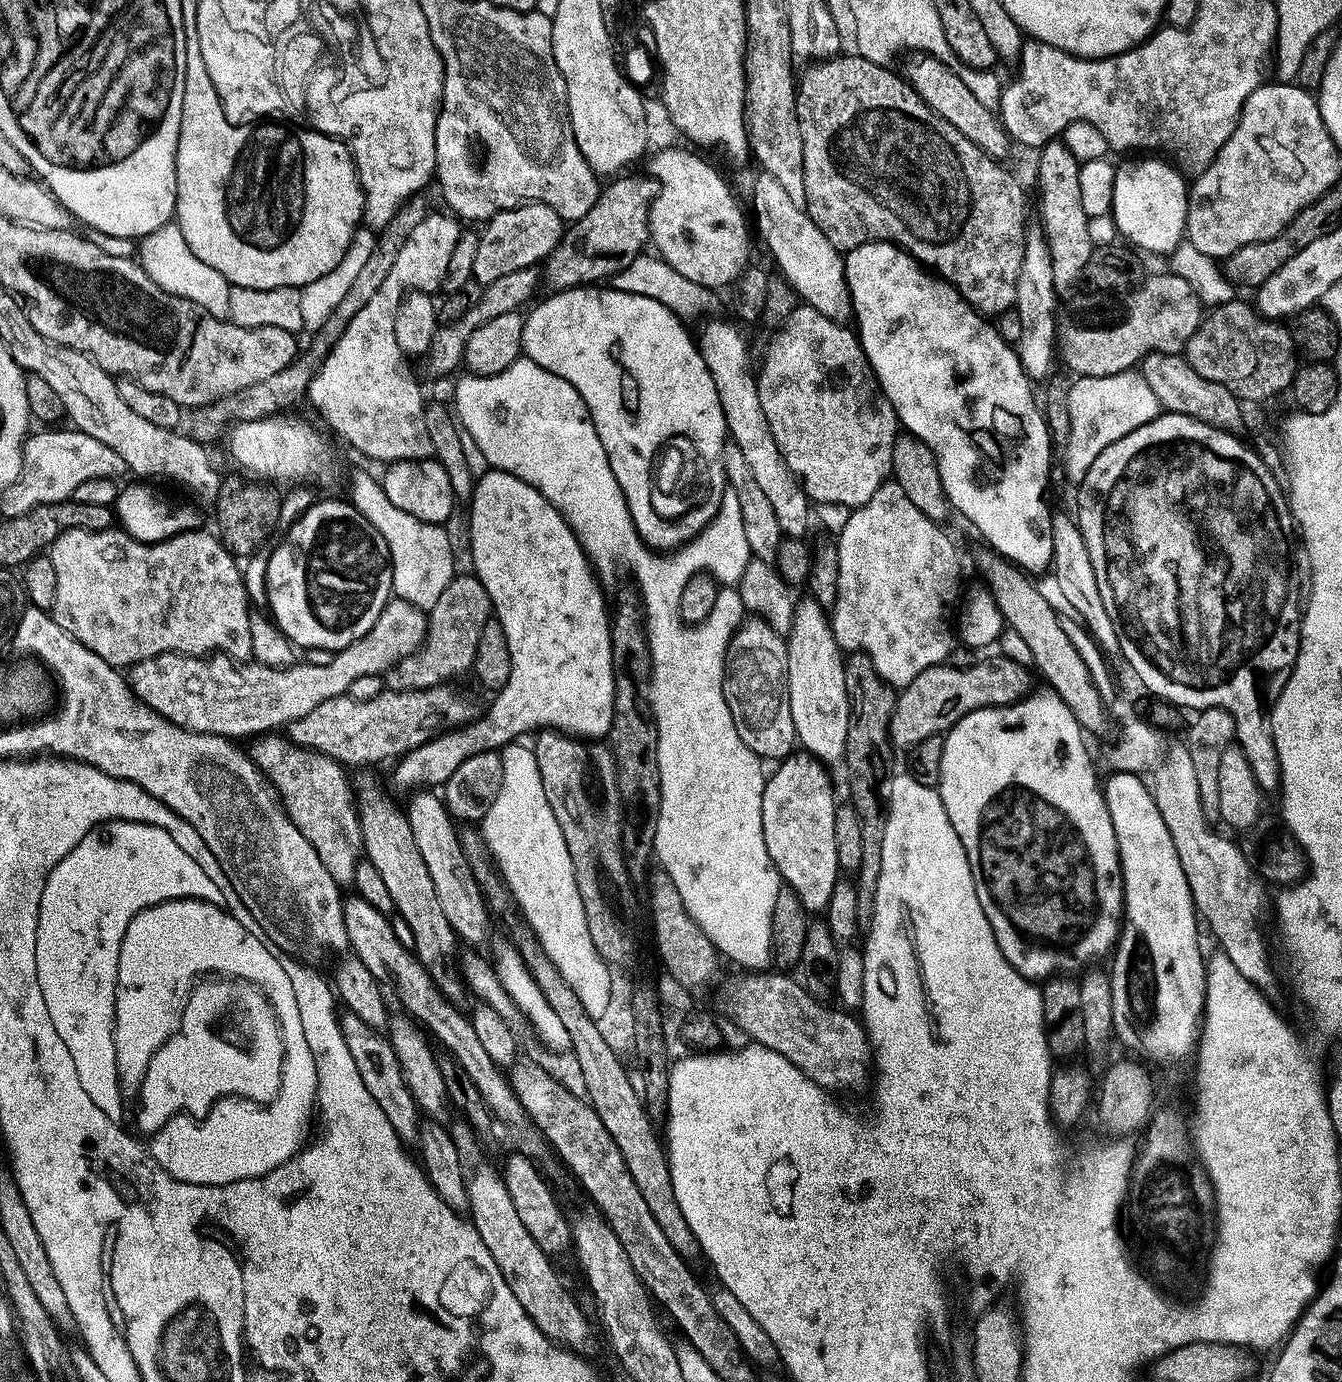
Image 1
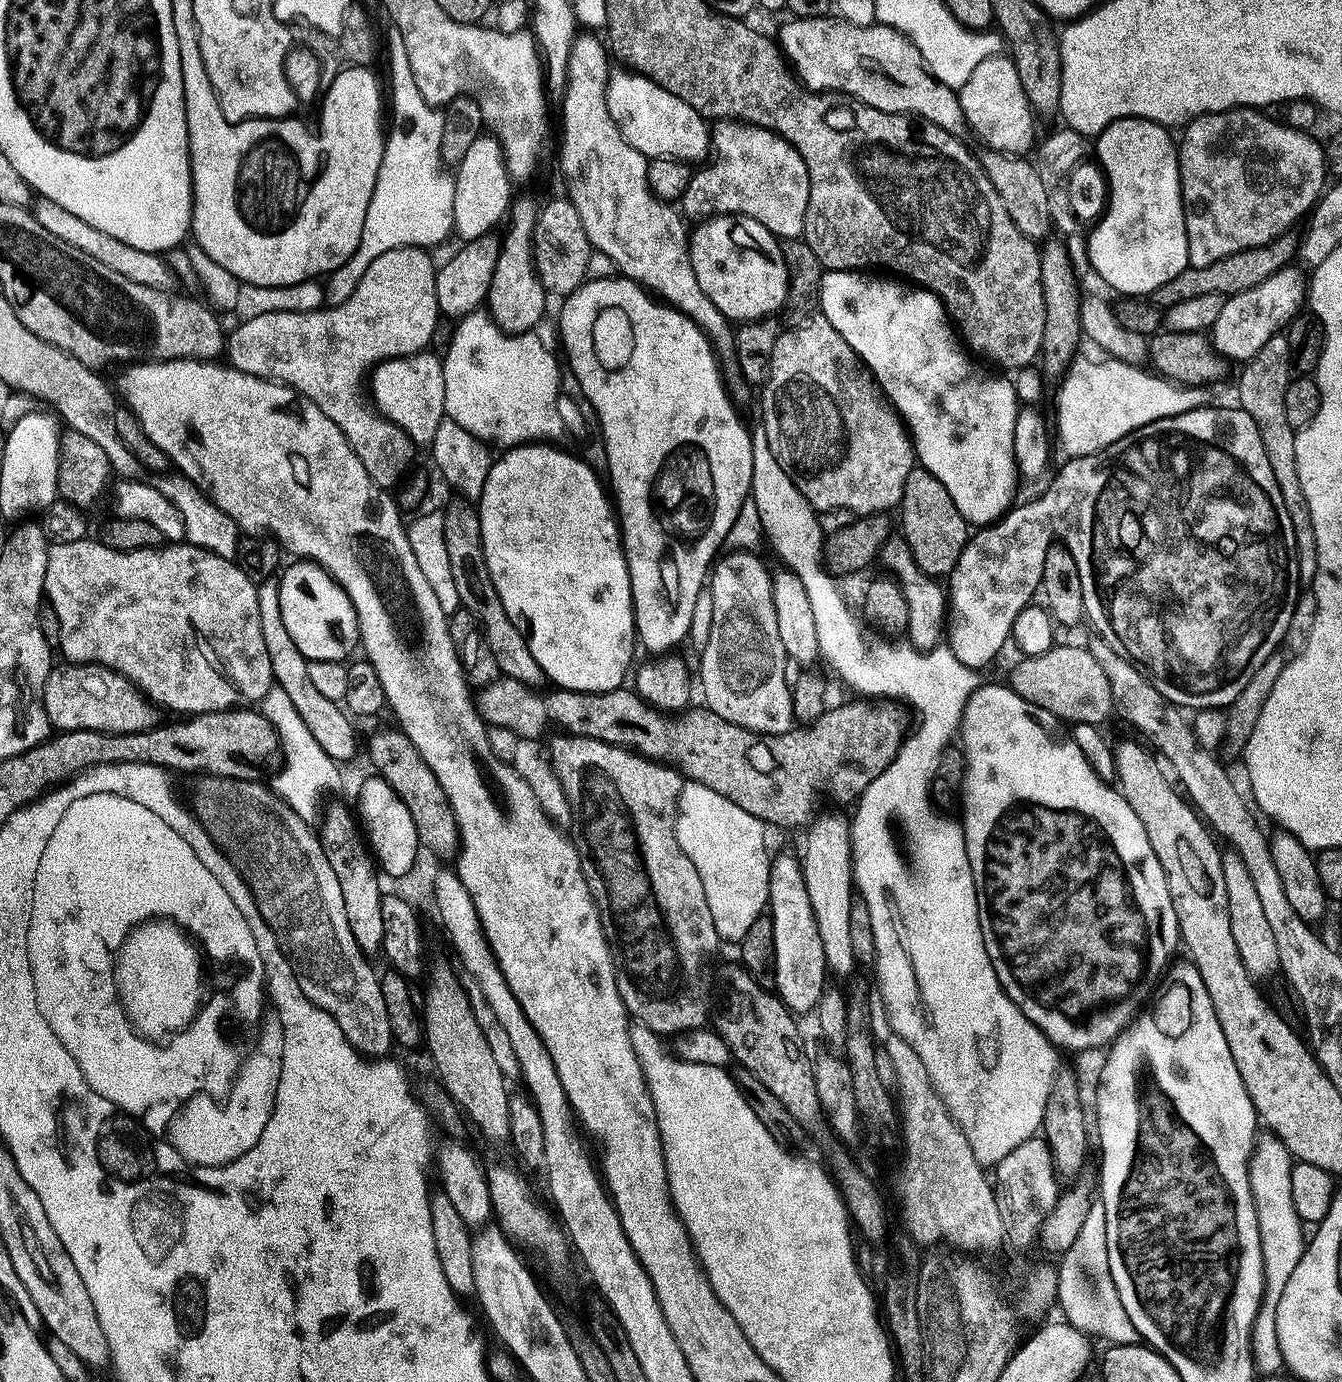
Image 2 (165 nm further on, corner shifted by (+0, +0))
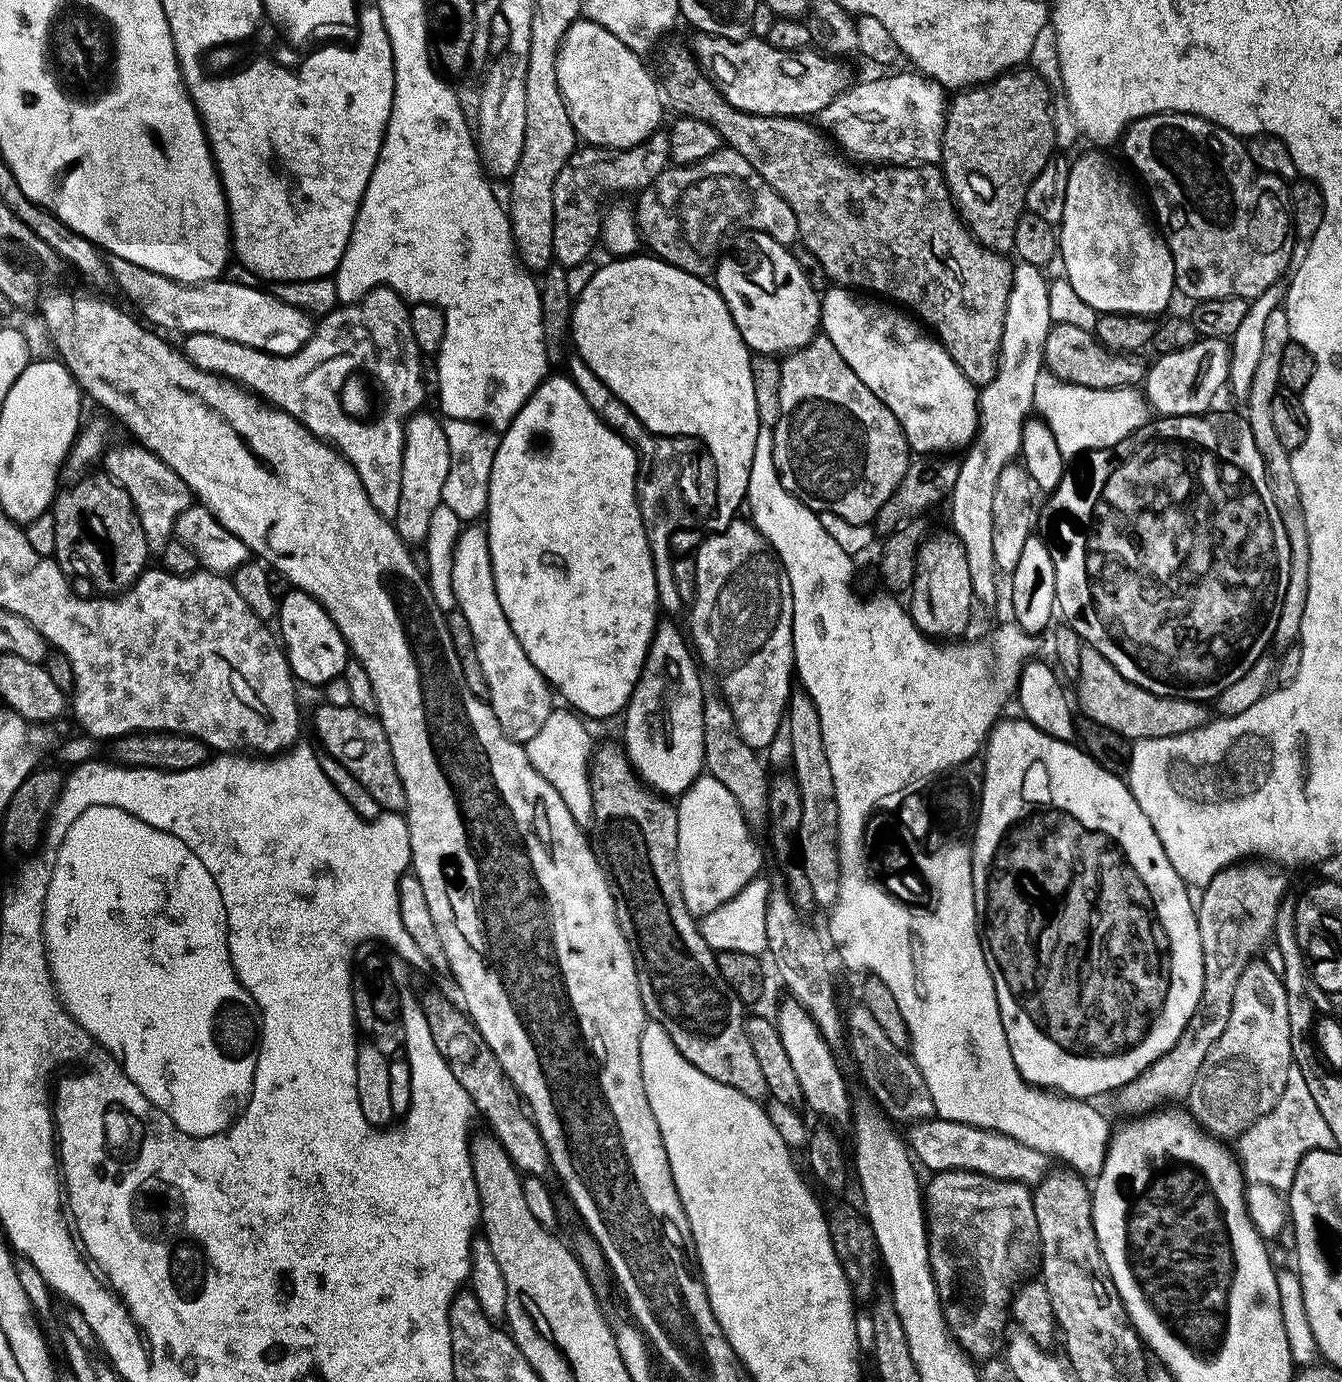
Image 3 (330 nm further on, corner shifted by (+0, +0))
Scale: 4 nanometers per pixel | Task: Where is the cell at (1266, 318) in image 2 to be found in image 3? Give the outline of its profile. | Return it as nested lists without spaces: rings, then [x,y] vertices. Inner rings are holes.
[[[1201,339],[1189,348],[1160,356],[1157,364],[1149,367],[1148,378],[1142,385],[1151,411],[1160,418],[1211,413],[1212,403],[1219,398],[1220,391],[1224,392],[1229,387],[1231,352],[1232,345],[1227,340]]]

